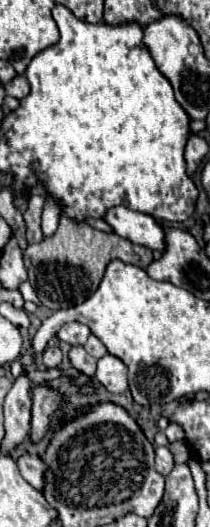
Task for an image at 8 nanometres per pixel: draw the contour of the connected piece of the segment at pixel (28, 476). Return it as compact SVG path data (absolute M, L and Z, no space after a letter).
M21 456L17 460L17 466L19 466L19 472L21 476L37 490L43 490L45 486L45 464L37 458L37 456Z

